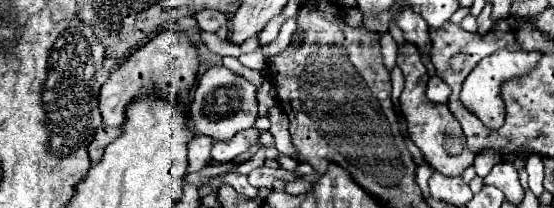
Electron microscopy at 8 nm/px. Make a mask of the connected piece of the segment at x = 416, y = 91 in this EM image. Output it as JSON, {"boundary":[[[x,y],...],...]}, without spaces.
{"boundary":[[[404,44],[398,50],[398,60],[396,62],[402,68],[404,80],[406,80],[404,90],[402,90],[400,108],[402,108],[406,124],[408,124],[408,136],[410,136],[410,140],[422,150],[424,158],[428,160],[428,164],[436,172],[442,172],[444,176],[462,176],[462,172],[472,166],[474,154],[464,148],[464,144],[462,144],[464,138],[462,138],[460,124],[454,118],[454,114],[448,110],[448,106],[446,104],[430,102],[426,98],[424,90],[426,90],[426,84],[428,84],[428,70],[422,64],[418,48],[412,46],[412,44]]]}

